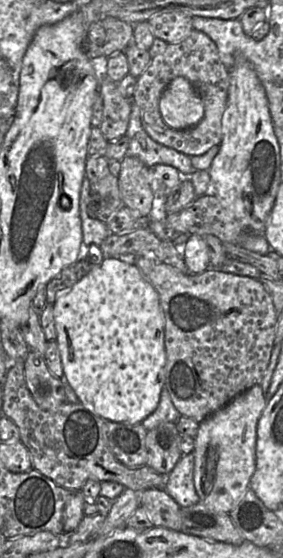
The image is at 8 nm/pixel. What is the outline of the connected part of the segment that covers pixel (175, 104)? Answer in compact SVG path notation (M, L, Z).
M176 77L168 84L161 95L159 109L164 122L177 130L195 126L204 116L198 91L184 77Z

